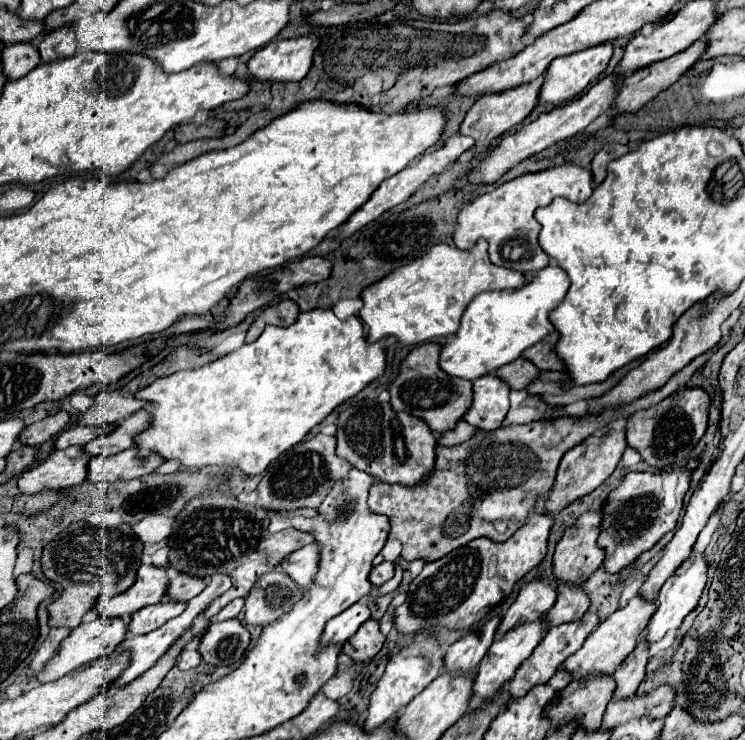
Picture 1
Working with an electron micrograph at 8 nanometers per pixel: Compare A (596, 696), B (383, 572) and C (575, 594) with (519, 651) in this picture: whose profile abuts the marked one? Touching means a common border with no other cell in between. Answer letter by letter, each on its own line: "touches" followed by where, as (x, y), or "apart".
A: apart
B: apart
C: touches (546, 621)

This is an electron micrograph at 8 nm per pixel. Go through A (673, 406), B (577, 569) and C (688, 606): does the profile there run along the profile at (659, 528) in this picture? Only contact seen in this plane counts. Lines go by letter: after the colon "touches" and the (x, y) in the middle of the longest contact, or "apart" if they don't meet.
A: touches (680, 465)
B: touches (599, 535)
C: apart

